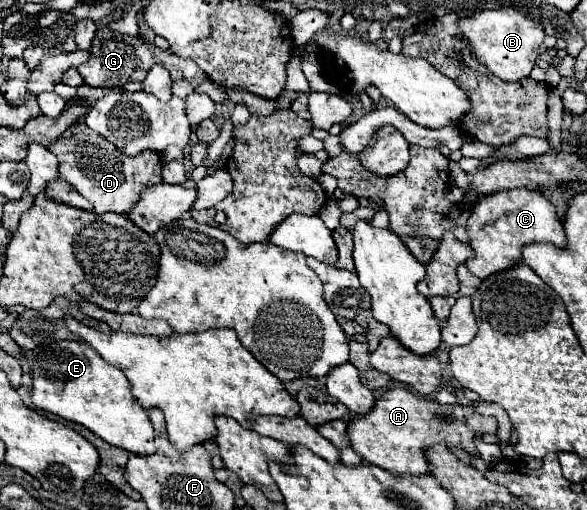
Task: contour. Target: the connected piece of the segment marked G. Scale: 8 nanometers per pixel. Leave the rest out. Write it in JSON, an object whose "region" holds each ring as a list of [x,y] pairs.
{"region":[[[99,26],[99,40],[97,46],[91,46],[91,56],[85,64],[77,66],[79,74],[83,76],[85,84],[89,86],[103,86],[103,88],[119,88],[129,80],[143,82],[149,68],[155,64],[153,58],[153,44],[143,42],[137,36],[129,36],[117,30],[111,30],[107,26]]]}

